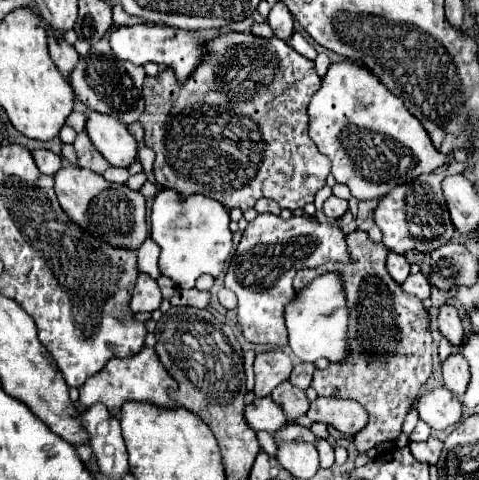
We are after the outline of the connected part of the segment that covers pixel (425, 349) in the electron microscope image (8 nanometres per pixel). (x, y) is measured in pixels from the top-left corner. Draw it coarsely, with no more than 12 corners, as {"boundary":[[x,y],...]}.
{"boundary":[[367,232],[341,264],[351,356],[319,396],[369,414],[359,452],[395,440],[431,374],[431,322]]}

